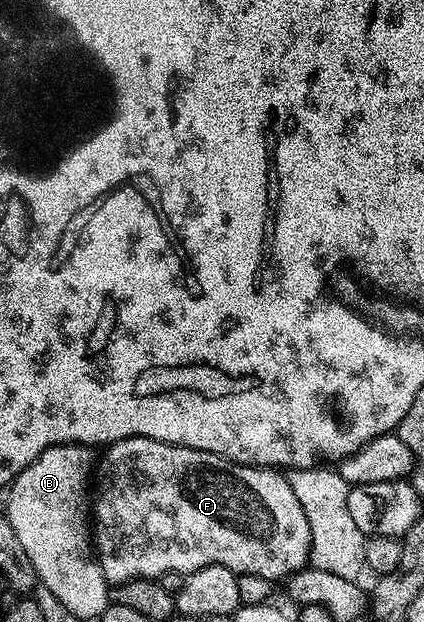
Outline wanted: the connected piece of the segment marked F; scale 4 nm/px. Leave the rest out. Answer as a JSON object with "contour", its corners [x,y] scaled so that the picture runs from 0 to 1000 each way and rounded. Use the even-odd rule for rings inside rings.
{"contour":[[[349,703],[285,706],[257,714],[248,725],[250,733],[238,733],[226,751],[217,871],[252,939],[314,931],[380,932],[392,928],[382,924],[401,923],[436,928],[491,908],[528,908],[554,921],[604,921],[604,928],[672,934],[729,907],[726,831],[717,831],[684,772],[663,756],[578,751],[472,722],[408,719]]]}

